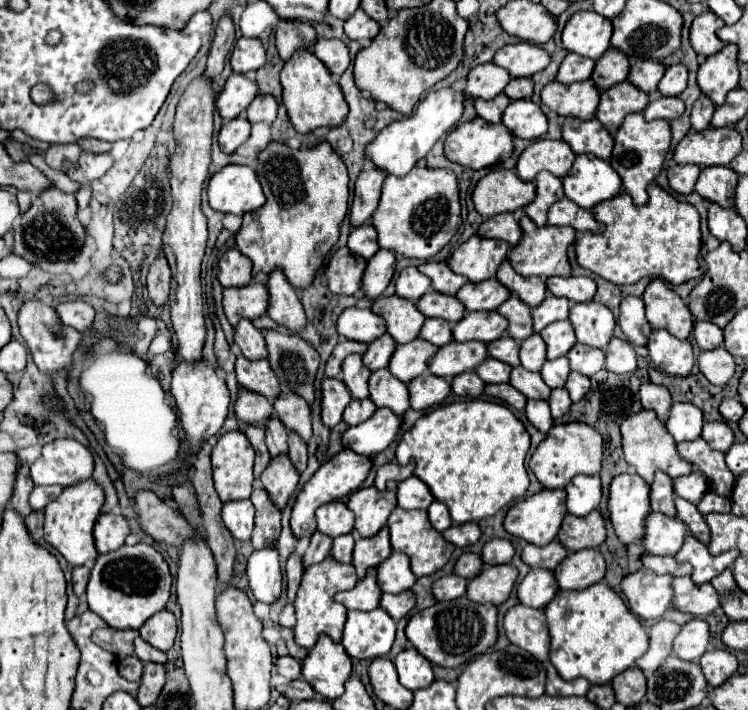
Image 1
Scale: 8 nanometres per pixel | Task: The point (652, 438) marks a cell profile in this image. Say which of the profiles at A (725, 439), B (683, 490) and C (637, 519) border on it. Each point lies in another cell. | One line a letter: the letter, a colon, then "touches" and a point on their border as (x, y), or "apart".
A: apart
B: touches (685, 474)
C: touches (641, 477)

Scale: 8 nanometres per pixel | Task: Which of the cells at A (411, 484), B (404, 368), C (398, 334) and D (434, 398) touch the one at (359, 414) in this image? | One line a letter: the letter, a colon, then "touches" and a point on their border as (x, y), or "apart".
A: apart
B: apart
C: apart
D: apart

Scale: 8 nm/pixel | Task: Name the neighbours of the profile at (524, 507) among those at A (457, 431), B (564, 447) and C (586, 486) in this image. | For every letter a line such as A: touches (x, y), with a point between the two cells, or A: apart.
A: touches (514, 502)
B: touches (554, 489)
C: touches (565, 502)

